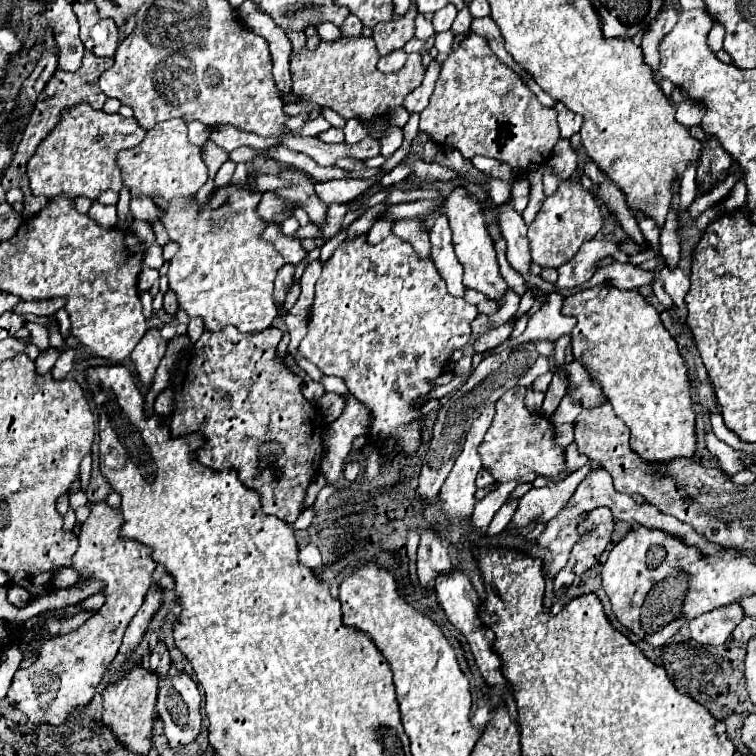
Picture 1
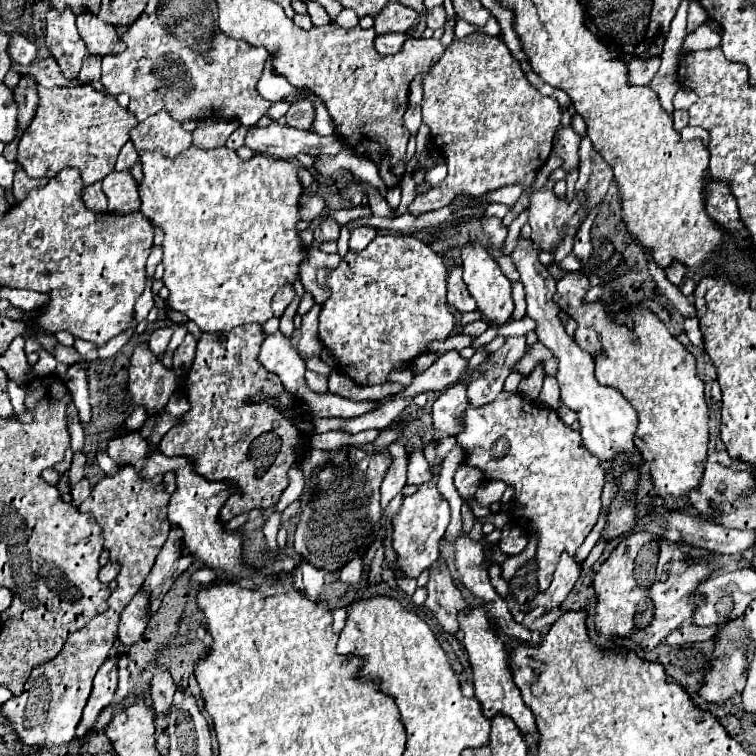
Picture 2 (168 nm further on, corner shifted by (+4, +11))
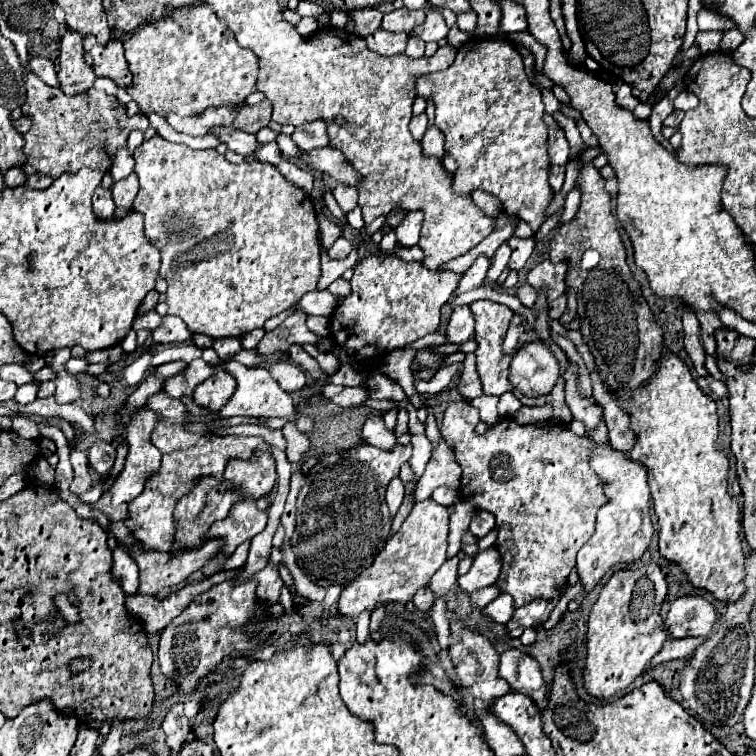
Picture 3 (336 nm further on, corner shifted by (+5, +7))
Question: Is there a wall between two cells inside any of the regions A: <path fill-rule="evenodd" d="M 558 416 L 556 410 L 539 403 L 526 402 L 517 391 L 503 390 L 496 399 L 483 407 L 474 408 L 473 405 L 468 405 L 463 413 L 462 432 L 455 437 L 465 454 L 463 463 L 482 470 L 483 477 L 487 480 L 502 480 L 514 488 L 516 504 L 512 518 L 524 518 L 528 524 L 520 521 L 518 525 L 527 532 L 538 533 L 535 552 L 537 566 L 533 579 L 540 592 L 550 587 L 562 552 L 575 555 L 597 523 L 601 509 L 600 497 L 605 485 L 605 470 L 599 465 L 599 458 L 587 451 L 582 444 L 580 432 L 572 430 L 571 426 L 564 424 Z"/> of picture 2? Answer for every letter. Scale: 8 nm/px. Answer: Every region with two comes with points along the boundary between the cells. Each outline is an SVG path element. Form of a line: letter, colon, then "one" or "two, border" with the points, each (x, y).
A: one

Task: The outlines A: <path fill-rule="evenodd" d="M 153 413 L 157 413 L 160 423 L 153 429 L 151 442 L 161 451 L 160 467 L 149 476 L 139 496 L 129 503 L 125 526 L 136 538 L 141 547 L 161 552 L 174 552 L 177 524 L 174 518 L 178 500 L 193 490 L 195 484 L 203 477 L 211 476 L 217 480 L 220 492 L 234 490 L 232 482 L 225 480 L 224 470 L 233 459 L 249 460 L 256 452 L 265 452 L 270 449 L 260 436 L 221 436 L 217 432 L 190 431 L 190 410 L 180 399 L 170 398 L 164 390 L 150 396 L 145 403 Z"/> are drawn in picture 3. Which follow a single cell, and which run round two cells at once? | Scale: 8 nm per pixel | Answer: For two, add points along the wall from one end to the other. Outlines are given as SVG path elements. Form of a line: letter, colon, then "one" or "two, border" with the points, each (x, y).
A: one

